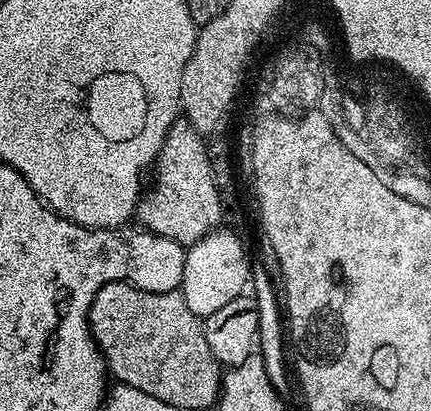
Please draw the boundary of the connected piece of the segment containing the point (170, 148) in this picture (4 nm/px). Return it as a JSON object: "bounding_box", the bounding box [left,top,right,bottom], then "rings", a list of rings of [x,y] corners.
{"bounding_box":[136,120,224,247],"rings":[[[187,120],[175,121],[168,131],[152,173],[158,176],[158,182],[150,194],[147,192],[139,200],[136,210],[141,228],[189,247],[223,224],[224,210],[213,179],[207,142]]]}

